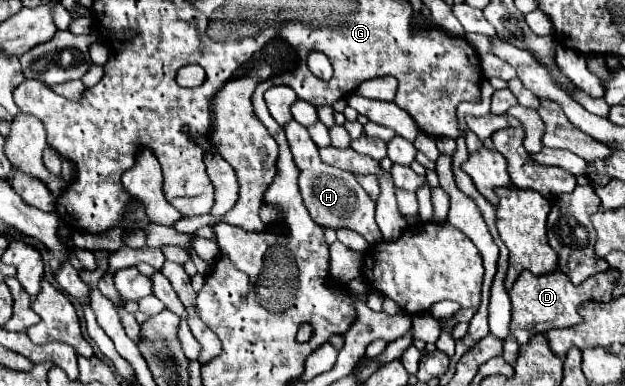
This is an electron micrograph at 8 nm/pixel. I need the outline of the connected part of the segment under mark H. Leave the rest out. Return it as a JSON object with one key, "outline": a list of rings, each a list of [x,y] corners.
{"outline":[[[288,121],[284,125],[292,155],[296,165],[300,167],[300,193],[304,199],[304,205],[308,207],[310,215],[314,217],[316,223],[320,223],[322,227],[348,227],[358,231],[371,245],[383,241],[382,233],[375,220],[376,201],[372,201],[372,197],[360,187],[360,183],[356,181],[356,177],[352,173],[346,173],[338,167],[326,165],[320,155],[318,155],[318,147],[314,145],[314,141],[310,139],[308,131],[304,125],[300,125],[298,121]]]}

